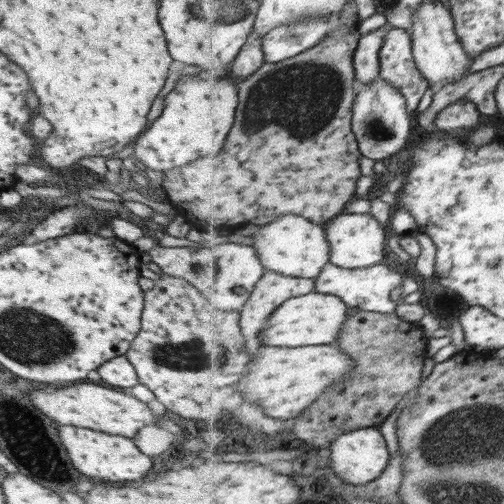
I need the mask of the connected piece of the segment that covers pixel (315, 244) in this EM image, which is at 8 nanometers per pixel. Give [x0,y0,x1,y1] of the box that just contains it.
[252,216,330,279]

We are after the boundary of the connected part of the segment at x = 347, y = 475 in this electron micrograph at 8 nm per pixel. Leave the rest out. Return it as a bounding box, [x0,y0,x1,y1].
[330,426,389,485]

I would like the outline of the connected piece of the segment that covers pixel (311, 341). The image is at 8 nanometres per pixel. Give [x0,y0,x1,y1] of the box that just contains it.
[262,290,349,348]

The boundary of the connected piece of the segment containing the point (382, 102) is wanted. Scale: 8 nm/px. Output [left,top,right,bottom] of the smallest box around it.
[352,78,413,162]

